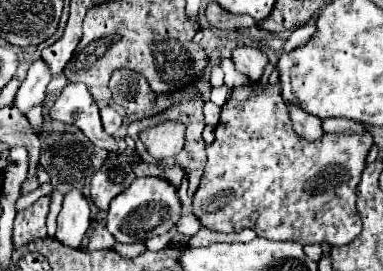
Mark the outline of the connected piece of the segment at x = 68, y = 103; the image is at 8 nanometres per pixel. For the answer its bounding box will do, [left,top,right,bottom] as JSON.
[51,84,117,152]

